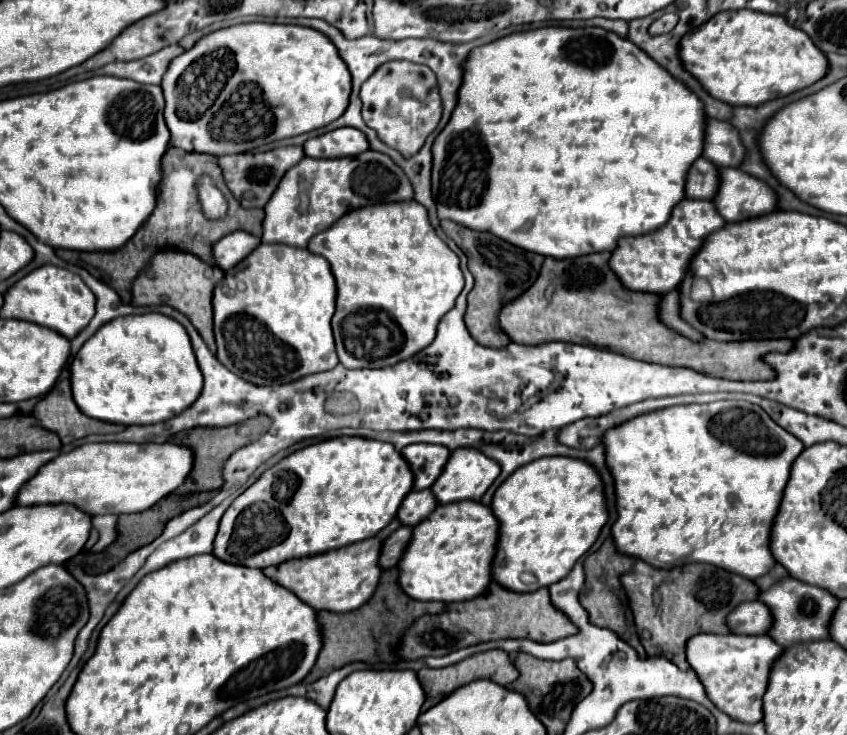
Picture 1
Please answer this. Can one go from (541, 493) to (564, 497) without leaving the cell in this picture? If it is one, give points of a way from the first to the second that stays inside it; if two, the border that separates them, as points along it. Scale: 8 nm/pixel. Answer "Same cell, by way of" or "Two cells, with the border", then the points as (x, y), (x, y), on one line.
Same cell, by way of (552, 496)

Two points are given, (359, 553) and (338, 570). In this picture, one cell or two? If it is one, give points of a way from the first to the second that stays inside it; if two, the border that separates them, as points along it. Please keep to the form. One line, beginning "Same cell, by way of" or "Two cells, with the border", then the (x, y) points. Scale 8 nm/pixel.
Same cell, by way of (355, 566)

